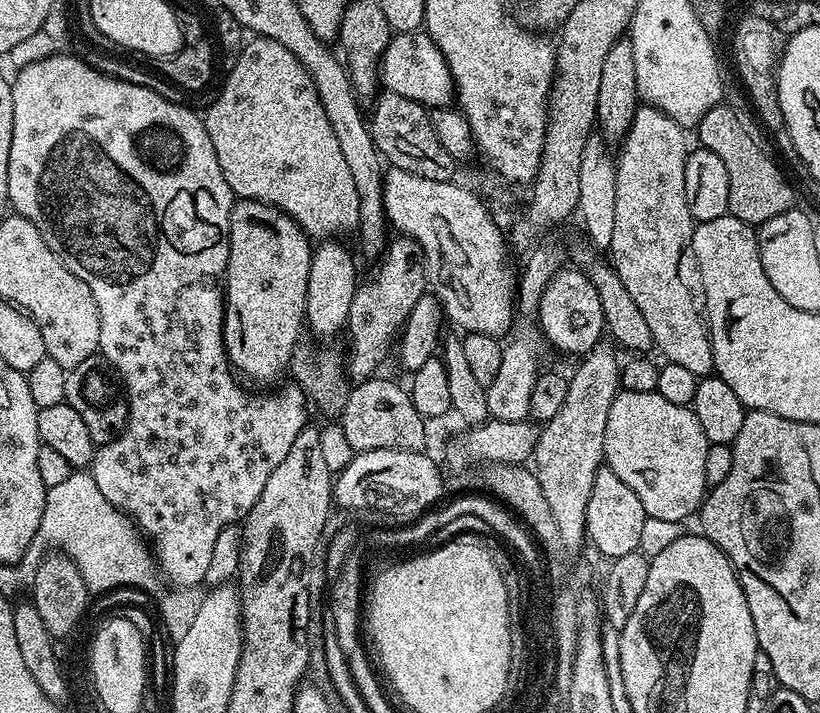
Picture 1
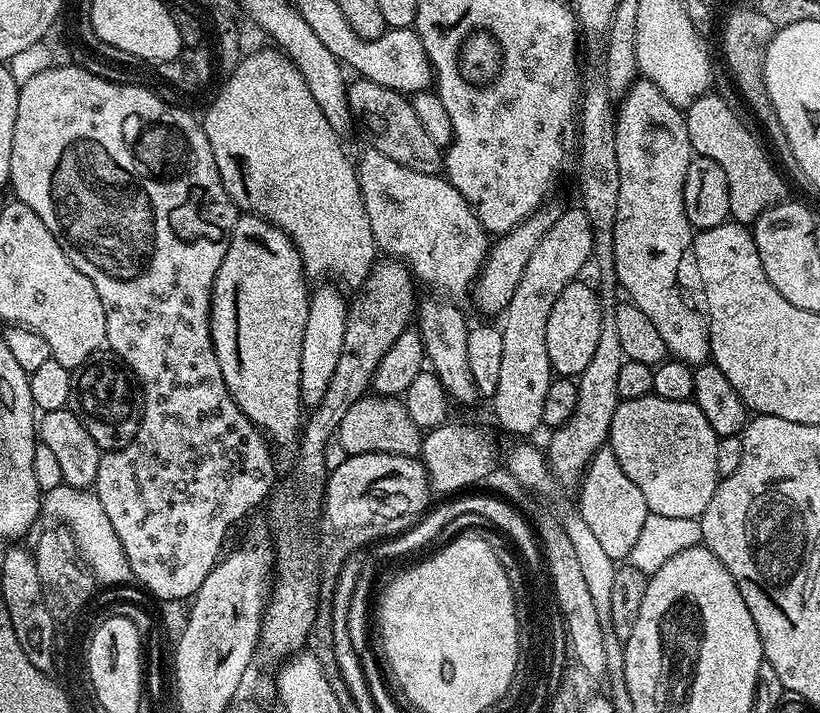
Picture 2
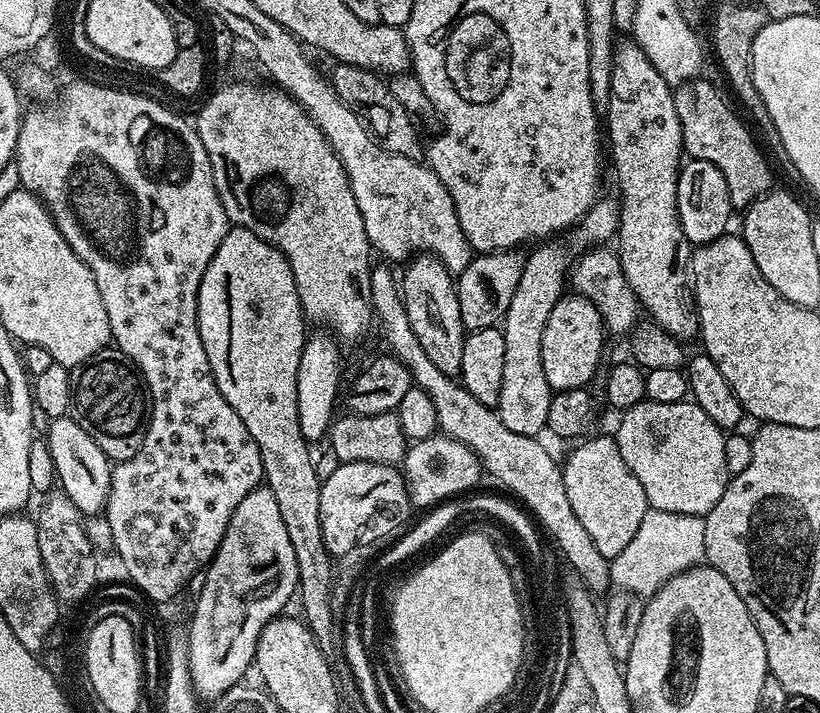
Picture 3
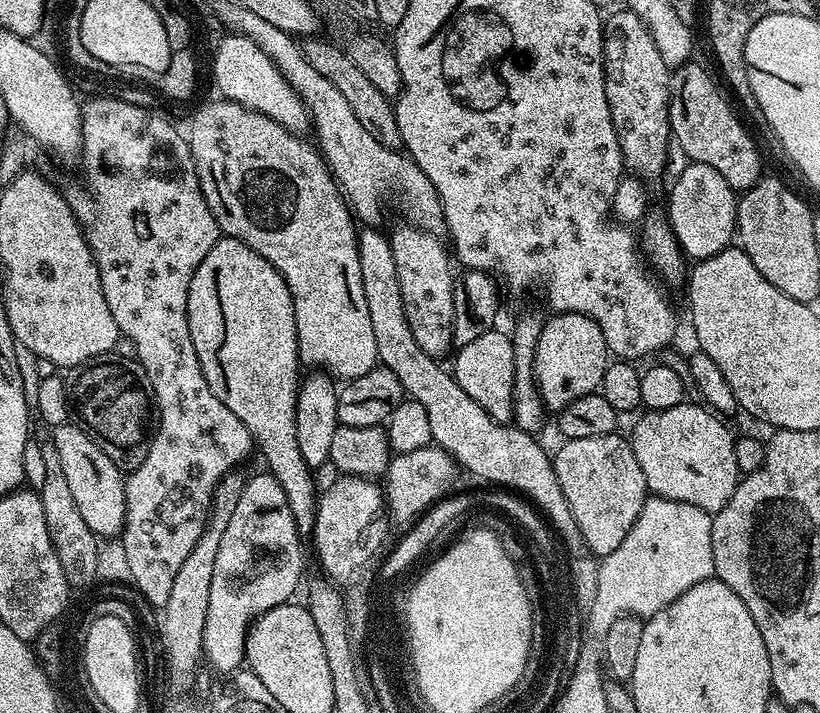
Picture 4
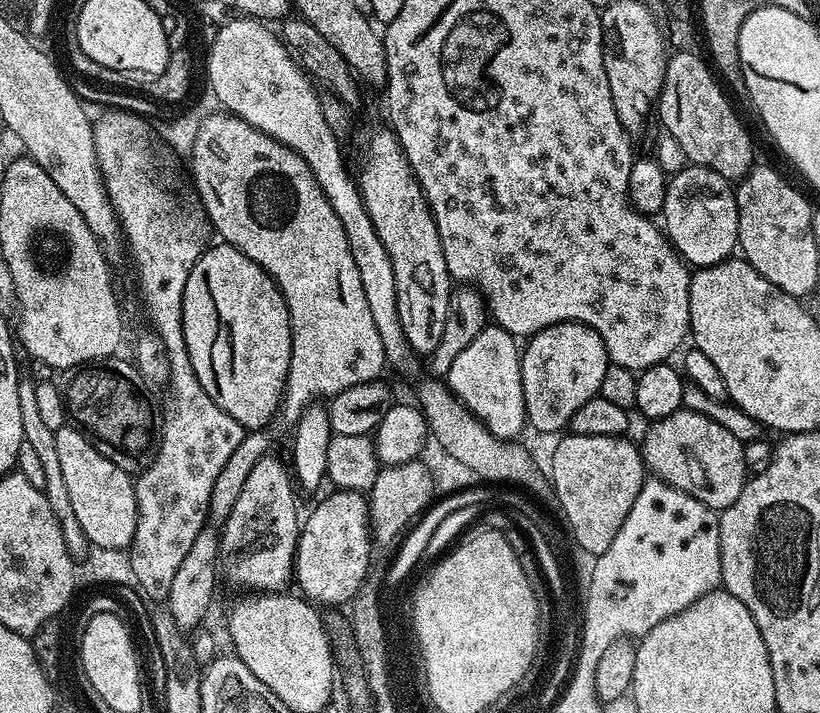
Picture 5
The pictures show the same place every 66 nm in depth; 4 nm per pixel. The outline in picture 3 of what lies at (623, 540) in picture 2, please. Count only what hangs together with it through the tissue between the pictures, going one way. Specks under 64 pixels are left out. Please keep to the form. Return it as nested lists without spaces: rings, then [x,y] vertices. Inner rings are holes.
[[[611,435],[595,436],[581,439],[575,445],[577,448],[563,457],[562,471],[566,498],[570,498],[574,515],[589,532],[594,547],[610,562],[626,550],[650,509],[646,490],[642,490],[642,482],[634,478],[630,466],[626,466],[615,439]]]

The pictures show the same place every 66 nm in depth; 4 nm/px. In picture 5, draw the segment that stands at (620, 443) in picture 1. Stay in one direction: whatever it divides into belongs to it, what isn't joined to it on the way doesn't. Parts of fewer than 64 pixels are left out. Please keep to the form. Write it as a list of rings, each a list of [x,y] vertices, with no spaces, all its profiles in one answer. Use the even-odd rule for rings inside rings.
[[[681,410],[649,423],[642,443],[644,463],[670,486],[698,498],[707,508],[723,510],[738,502],[750,473],[744,444],[706,414]]]

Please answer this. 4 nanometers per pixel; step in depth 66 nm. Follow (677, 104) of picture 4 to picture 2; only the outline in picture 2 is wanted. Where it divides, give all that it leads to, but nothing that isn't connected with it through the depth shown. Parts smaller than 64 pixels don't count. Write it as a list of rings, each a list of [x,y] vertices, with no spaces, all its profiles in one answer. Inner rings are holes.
[[[715,94],[698,97],[693,104],[687,105],[684,112],[693,153],[718,162],[718,166],[722,166],[722,174],[726,174],[726,186],[730,194],[729,217],[737,224],[751,226],[766,210],[776,204],[783,204],[790,188],[789,185],[788,188],[784,185],[779,170],[772,165],[771,158],[764,153],[764,148],[756,141],[755,134],[740,118],[740,112],[726,106],[722,98]]]

